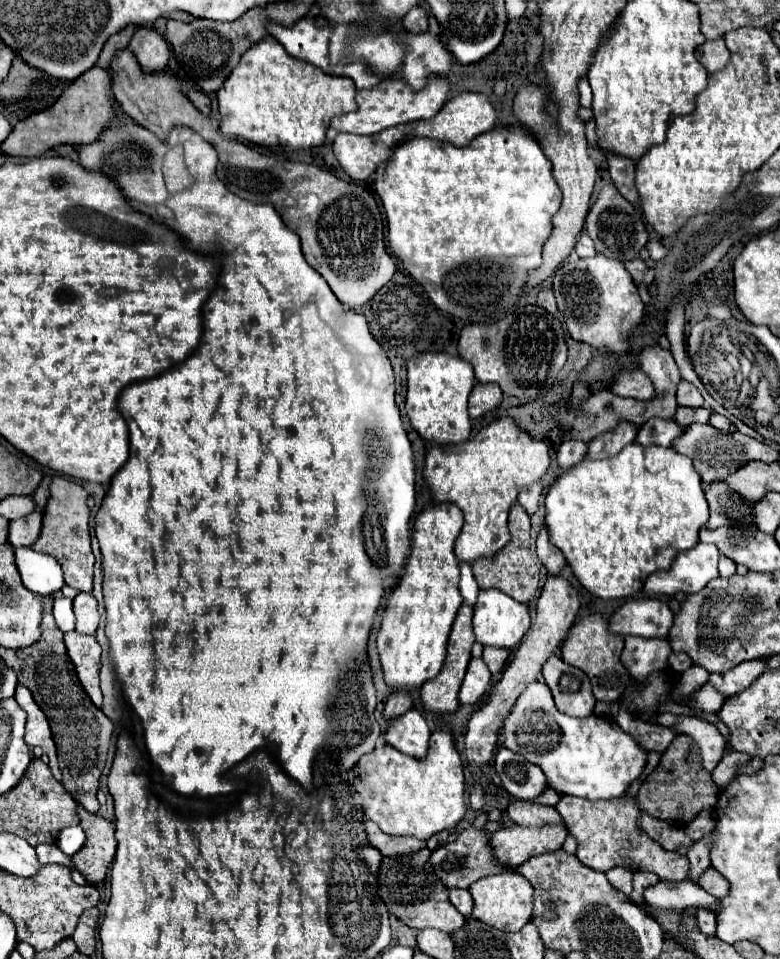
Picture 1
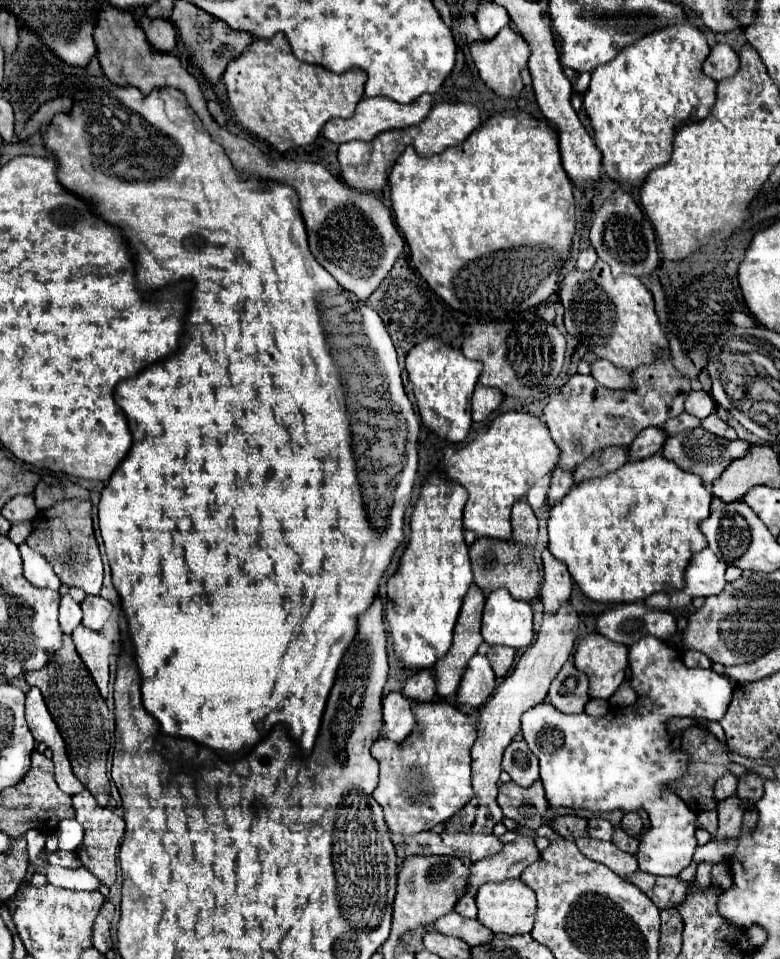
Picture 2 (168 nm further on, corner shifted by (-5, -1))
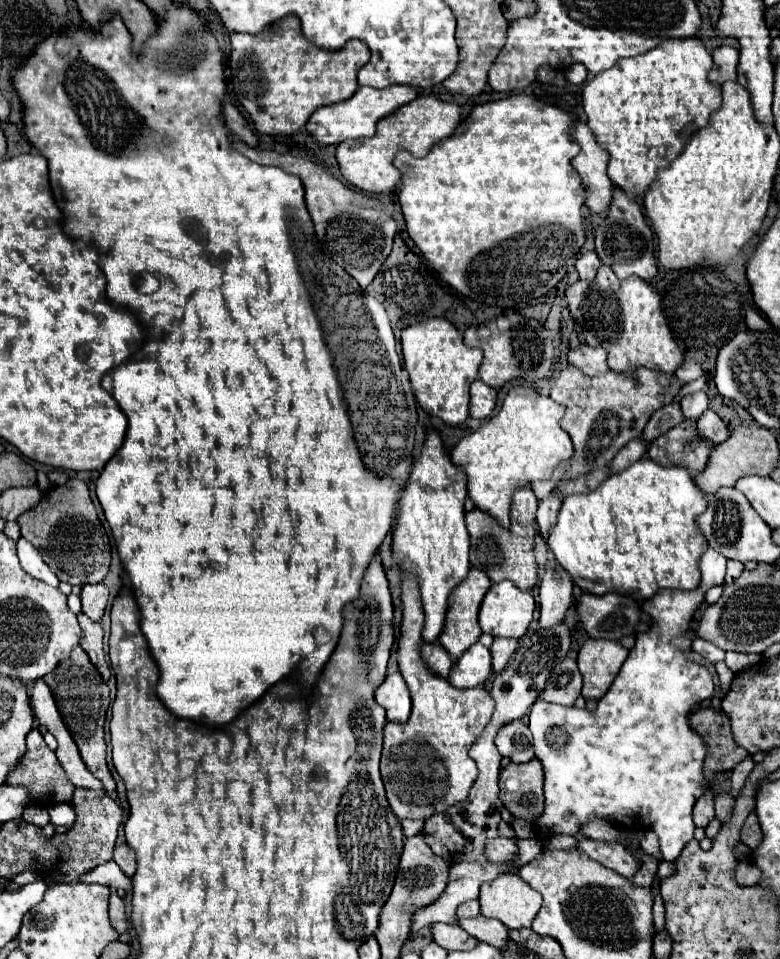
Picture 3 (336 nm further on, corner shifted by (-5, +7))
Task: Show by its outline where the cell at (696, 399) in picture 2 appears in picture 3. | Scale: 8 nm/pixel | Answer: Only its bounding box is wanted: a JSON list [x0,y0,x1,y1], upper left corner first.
[680,392,708,420]

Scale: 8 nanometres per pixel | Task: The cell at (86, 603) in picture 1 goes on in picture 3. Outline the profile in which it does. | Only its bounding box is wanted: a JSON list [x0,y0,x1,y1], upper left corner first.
[80,582,108,622]

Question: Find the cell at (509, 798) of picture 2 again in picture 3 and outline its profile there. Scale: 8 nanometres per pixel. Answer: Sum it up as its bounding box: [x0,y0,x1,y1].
[498,758,544,822]

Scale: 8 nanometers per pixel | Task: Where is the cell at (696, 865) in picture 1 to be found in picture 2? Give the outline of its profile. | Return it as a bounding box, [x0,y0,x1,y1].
[712,796,744,842]

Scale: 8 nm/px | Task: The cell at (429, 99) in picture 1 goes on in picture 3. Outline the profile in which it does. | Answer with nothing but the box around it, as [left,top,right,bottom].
[306,86,416,144]

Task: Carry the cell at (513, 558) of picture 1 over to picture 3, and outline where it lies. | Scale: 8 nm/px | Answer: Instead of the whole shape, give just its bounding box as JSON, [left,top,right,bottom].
[466,486,538,590]

